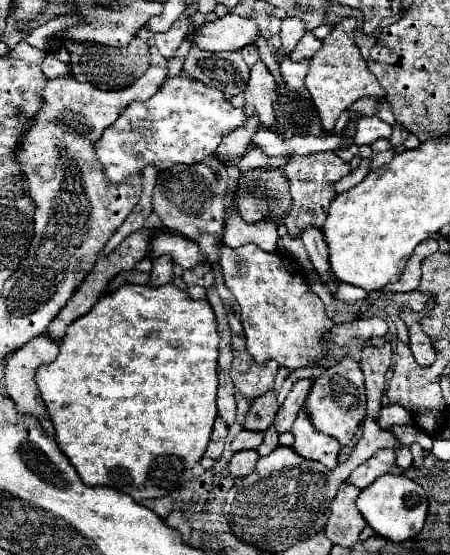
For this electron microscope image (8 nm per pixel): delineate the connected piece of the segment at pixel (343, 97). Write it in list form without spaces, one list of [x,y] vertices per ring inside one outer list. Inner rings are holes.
[[[343,18],[343,22],[335,24],[331,34],[323,40],[321,50],[309,60],[309,74],[305,78],[305,86],[311,92],[311,98],[315,102],[315,108],[319,112],[321,124],[327,132],[333,130],[335,120],[341,112],[345,112],[353,102],[357,102],[363,96],[379,96],[383,98],[383,88],[379,86],[377,78],[367,70],[367,62],[361,56],[353,32],[355,32],[355,18]]]

